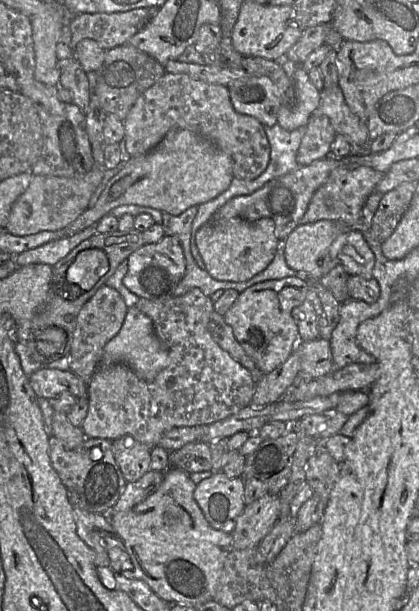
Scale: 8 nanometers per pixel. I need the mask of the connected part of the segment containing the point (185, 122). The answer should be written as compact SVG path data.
M166 72L142 93L123 120L124 142L131 157L153 149L171 129L187 129L208 140L232 159L233 177L254 180L268 167L270 144L264 125L233 108L226 86L210 84L186 74Z

